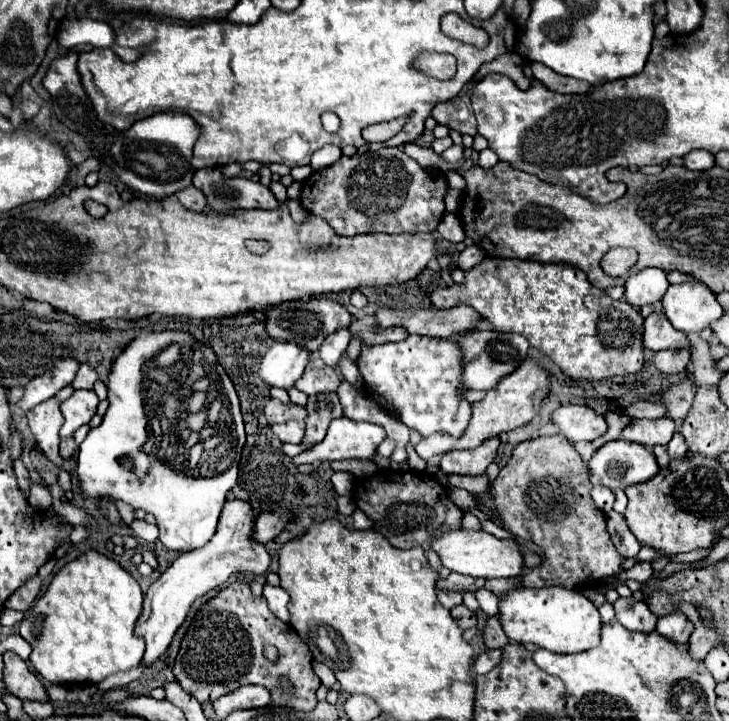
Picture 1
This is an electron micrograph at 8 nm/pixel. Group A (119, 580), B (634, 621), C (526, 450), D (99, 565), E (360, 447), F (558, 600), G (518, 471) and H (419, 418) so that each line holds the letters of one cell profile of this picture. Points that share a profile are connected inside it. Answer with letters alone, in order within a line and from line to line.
A D
B
C G
E
F
H

